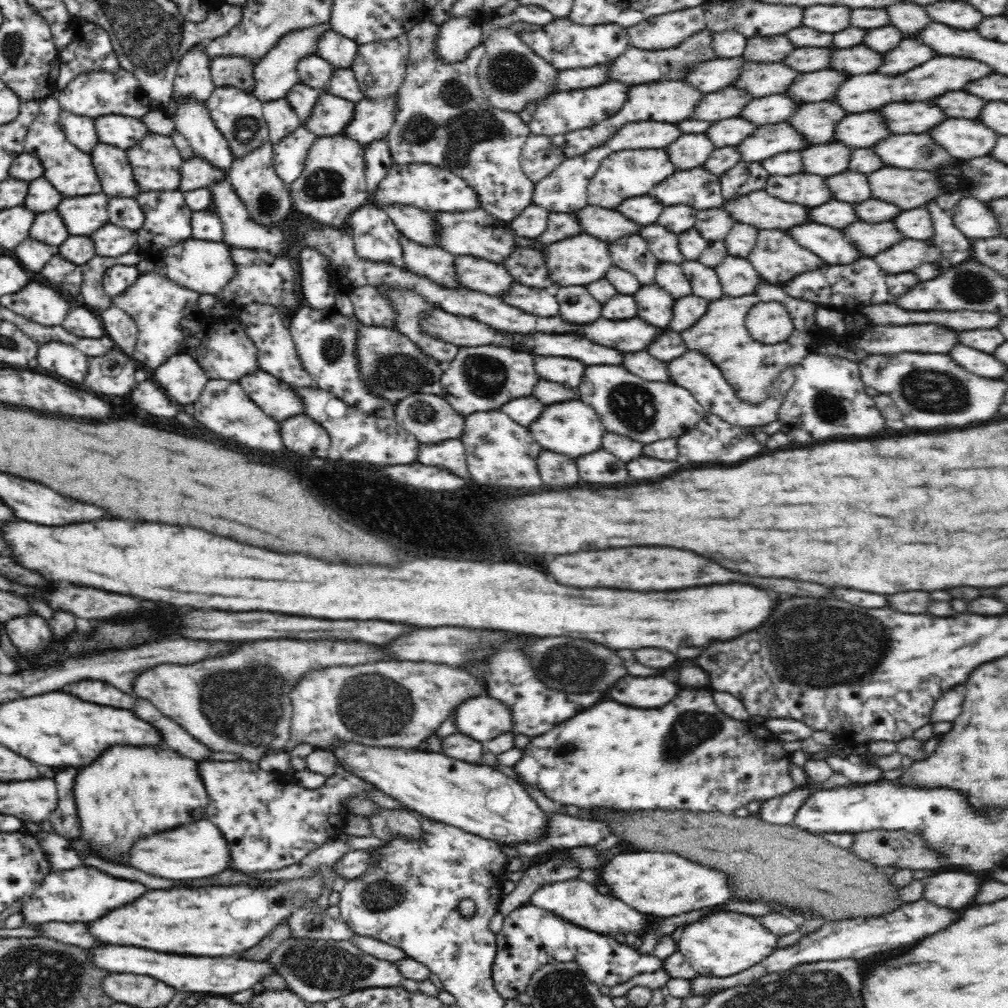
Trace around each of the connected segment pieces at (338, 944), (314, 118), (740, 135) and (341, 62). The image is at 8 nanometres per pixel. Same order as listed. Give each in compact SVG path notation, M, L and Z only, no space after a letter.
M288 935L265 961L275 968L275 974L284 978L288 989L310 1003L325 1003L332 998L340 999L355 990L370 987L401 986L403 979L394 962L364 954L350 941L344 940L298 940Z
M322 92L304 127L316 136L341 134L354 116L355 102Z
M744 117L727 118L710 125L706 130L706 135L715 148L737 147L744 138L748 138L750 134L754 134L758 126L750 119Z
M333 30L324 32L318 40L316 55L338 69L350 69L358 53L359 44Z

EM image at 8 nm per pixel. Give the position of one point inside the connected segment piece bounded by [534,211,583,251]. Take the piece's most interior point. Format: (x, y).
(561, 225)

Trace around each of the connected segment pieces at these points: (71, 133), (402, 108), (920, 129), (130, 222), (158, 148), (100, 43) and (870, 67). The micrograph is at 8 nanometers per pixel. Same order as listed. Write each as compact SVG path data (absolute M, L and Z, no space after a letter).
M61 110L59 123L66 138L82 152L90 155L94 146L99 143L93 117L78 116Z
M420 18L414 22L406 34L410 43L409 61L404 80L396 94L394 124L392 125L390 132L386 135L390 154L392 154L394 162L398 165L433 165L452 172L454 175L462 178L478 194L481 201L480 208L486 210L486 212L490 213L492 216L499 218L501 221L510 222L532 202L533 190L535 187L535 183L526 177L526 174L524 174L524 171L522 171L521 168L521 150L523 149L526 139L531 135L529 125L522 121L518 113L500 110L498 108L494 109L486 100L477 75L477 68L479 67L480 61L485 53L483 43L475 46L473 50L470 50L464 60L455 63L446 63L446 61L438 59L438 57L436 57L436 51L434 51L434 48L436 48L436 36L438 36L438 32L440 32L440 25L436 25L436 23L433 23L430 20Z
M890 102L876 113L884 117L891 134L896 135L928 133L938 126L938 122L949 118L938 106L930 106L926 102Z
M110 197L108 203L109 222L136 234L144 226L144 209L136 199Z
M148 130L142 142L126 154L141 193L178 191L183 160L172 137Z
M84 19L76 20L73 39L65 49L58 52L58 61L57 88L59 91L66 88L66 85L79 74L91 73L94 70L116 72L121 68L120 59L118 59L116 51L112 48L110 35L100 25Z
M860 44L860 46L852 46L846 50L834 50L832 54L832 66L834 70L840 72L840 68L852 76L856 74L870 74L876 72L880 68L880 64L884 62L884 54L878 54L874 50L870 50L868 46Z

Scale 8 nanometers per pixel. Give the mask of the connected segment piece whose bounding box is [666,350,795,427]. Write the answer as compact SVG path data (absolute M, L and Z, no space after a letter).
M687 350L680 358L676 358L672 362L666 362L666 367L668 367L670 375L672 375L673 384L689 390L694 395L694 398L705 408L706 413L712 413L722 420L739 427L764 426L768 422L774 422L780 405L784 402L786 394L788 394L795 381L794 369L786 367L779 372L779 375L767 389L765 401L750 404L748 401L738 397L736 389L726 381L722 371L705 354Z

